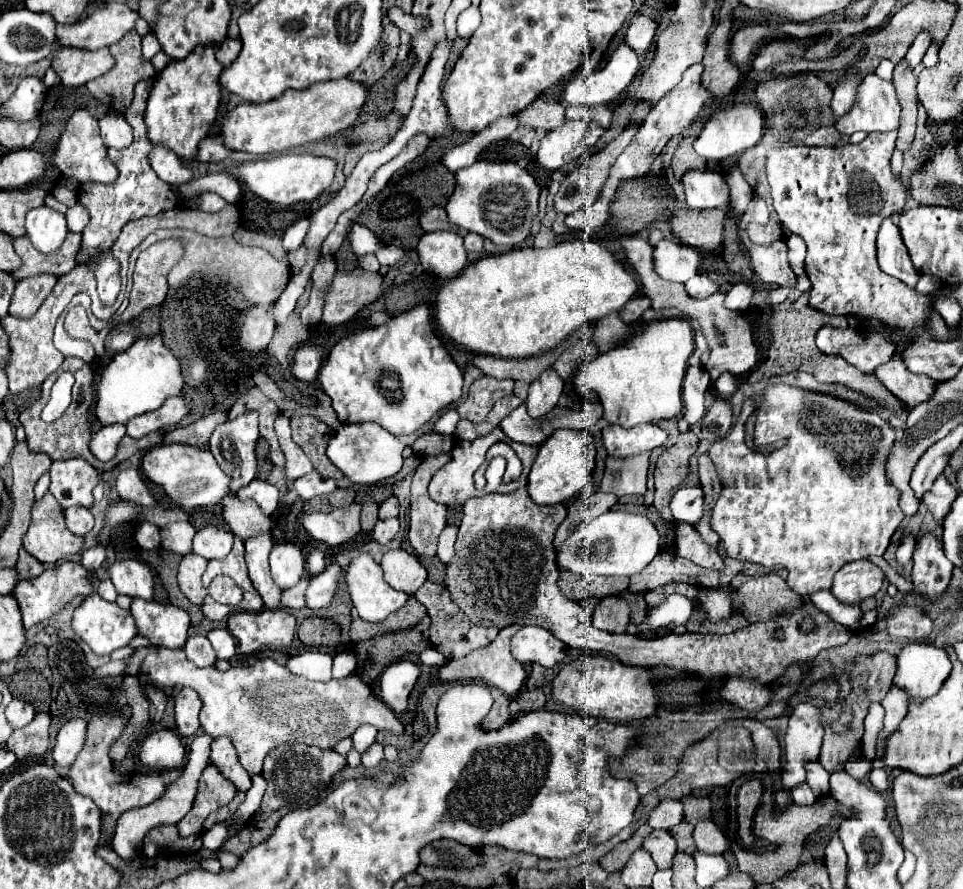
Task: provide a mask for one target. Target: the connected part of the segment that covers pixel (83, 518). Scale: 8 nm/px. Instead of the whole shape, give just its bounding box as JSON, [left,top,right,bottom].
[65,508,93,536]

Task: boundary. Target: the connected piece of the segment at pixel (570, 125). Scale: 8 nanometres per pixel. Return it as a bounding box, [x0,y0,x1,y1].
[537,120,605,170]

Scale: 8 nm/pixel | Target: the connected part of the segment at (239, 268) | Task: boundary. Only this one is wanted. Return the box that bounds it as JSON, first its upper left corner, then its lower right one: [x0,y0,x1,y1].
[131,230,291,304]

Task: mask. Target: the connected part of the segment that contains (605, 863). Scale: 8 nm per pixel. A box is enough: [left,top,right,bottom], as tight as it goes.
[599,824,653,872]

